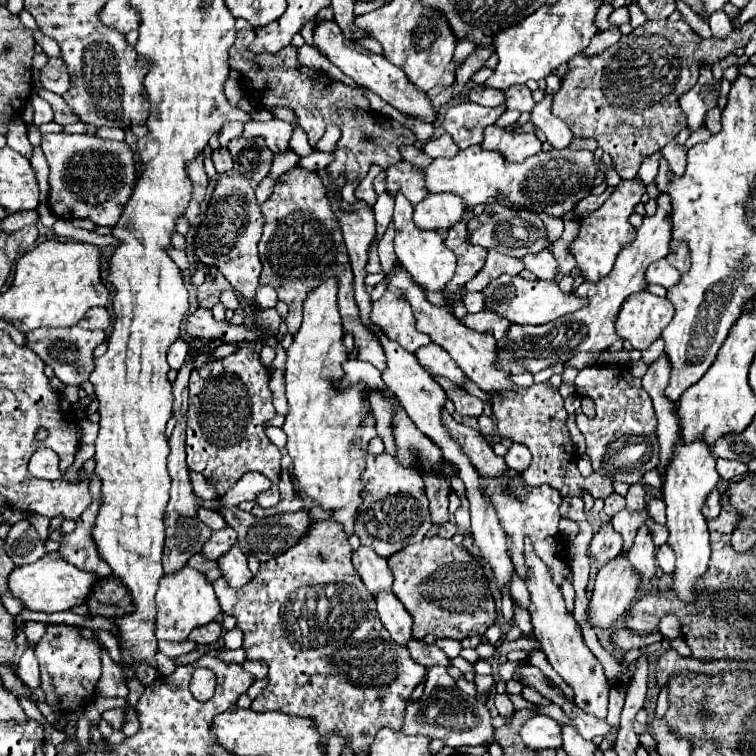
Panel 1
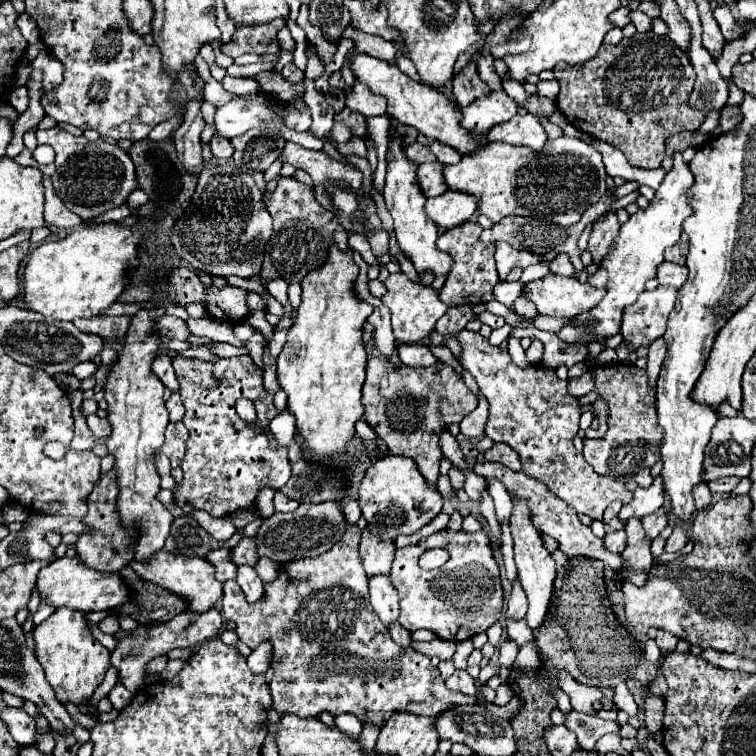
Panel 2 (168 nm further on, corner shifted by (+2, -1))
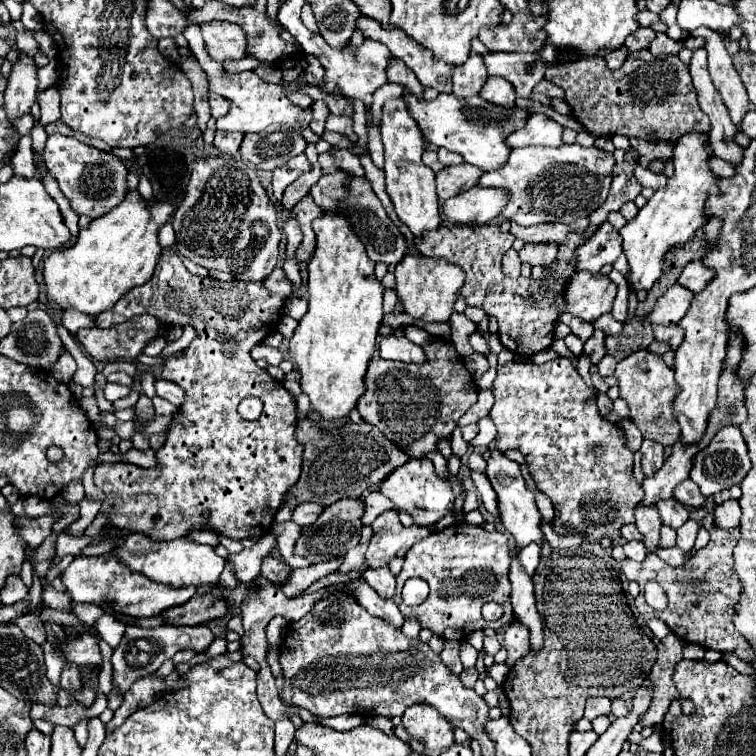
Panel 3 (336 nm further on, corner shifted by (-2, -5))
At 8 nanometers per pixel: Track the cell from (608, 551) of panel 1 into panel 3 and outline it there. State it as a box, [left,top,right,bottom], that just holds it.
[623,541,649,561]

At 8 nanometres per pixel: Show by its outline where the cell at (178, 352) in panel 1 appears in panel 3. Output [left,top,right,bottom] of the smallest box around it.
[155,379,185,407]

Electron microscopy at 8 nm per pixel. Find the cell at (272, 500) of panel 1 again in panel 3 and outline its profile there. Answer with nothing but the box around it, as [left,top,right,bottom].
[293,503,321,527]

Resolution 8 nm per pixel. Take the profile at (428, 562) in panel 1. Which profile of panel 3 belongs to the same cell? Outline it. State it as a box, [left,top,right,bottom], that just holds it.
[393,523,513,639]

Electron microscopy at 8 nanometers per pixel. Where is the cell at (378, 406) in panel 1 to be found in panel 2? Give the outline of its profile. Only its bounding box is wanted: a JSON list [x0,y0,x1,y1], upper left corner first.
[363,357,477,487]

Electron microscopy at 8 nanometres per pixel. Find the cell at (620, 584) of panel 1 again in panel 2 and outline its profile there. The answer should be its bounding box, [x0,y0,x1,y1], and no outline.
[613,519,653,589]

